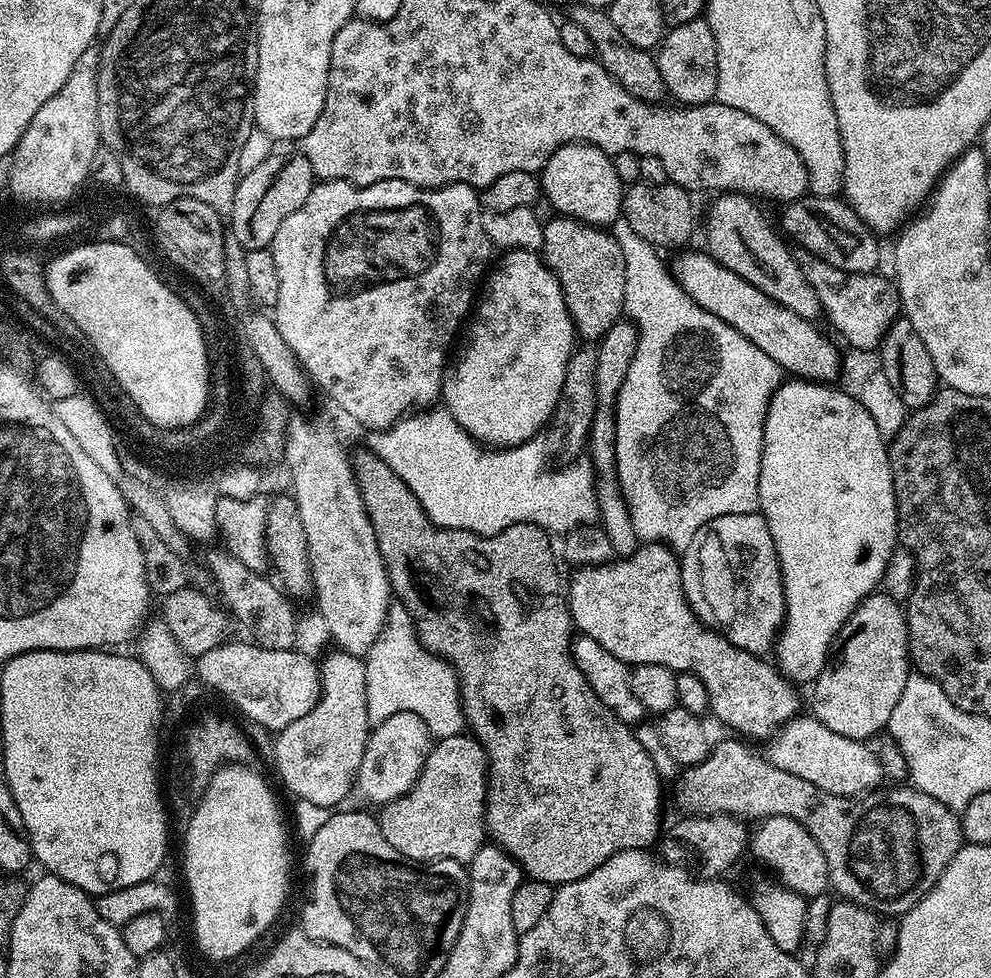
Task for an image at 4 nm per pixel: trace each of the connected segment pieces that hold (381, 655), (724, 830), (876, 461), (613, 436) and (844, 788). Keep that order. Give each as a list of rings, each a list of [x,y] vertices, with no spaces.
[[[399,602],[389,604],[384,628],[366,653],[364,669],[366,670],[366,718],[369,725],[375,726],[386,722],[386,718],[399,712],[409,712],[418,714],[418,718],[426,722],[433,737],[454,736],[465,731],[466,721],[464,708],[460,704],[460,683],[456,681],[456,671],[442,657],[434,655],[426,646],[422,646],[416,627],[412,625],[410,614]]]
[[[693,816],[680,818],[659,841],[659,855],[669,864],[683,866],[700,878],[720,878],[724,871],[750,848],[750,828],[743,819],[734,816]]]
[[[788,378],[777,388],[768,403],[768,413],[764,419],[764,449],[762,450],[762,466],[758,478],[758,494],[760,495],[759,511],[770,526],[770,538],[774,538],[776,556],[780,560],[780,577],[784,580],[784,626],[780,629],[778,643],[774,648],[775,663],[789,680],[797,685],[807,685],[815,681],[816,676],[824,668],[828,654],[832,651],[832,642],[836,633],[850,618],[850,614],[867,596],[881,587],[884,571],[890,562],[892,549],[897,547],[896,539],[896,495],[894,482],[888,465],[888,444],[879,433],[874,420],[866,412],[857,397],[850,391],[832,388],[831,383],[815,380]]]
[[[627,320],[616,321],[614,326],[597,343],[595,362],[595,396],[596,408],[594,421],[588,431],[586,450],[590,452],[589,461],[593,471],[597,474],[596,504],[598,520],[607,538],[613,555],[617,559],[628,559],[640,547],[636,531],[633,528],[632,516],[629,514],[628,503],[624,493],[620,489],[619,479],[616,476],[617,456],[617,422],[616,422],[616,400],[621,392],[622,383],[629,373],[630,362],[633,361],[637,352],[637,338],[639,336],[635,325]]]
[[[797,714],[768,737],[762,755],[778,766],[778,770],[786,770],[786,774],[803,778],[818,786],[818,790],[826,790],[826,794],[859,798],[879,789],[880,780],[885,779],[884,768],[880,765],[877,753],[873,749],[871,752],[868,747],[865,741],[834,734],[830,726],[818,722],[811,714]]]

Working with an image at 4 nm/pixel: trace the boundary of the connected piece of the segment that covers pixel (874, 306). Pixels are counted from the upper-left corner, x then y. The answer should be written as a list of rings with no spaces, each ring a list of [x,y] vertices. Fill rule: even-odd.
[[[803,250],[797,251],[795,258],[802,274],[806,274],[806,282],[810,282],[814,294],[818,294],[821,313],[826,320],[828,316],[837,334],[860,352],[879,349],[886,330],[902,312],[895,283],[876,272],[843,272],[838,266],[830,266],[830,262]]]

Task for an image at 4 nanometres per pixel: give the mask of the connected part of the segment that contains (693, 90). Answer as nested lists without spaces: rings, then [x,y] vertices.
[[[697,18],[684,25],[669,27],[655,53],[656,65],[662,74],[665,93],[684,106],[709,103],[718,86],[718,50],[712,27],[707,19]]]

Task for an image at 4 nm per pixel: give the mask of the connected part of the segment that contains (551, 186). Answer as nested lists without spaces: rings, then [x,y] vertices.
[[[567,144],[558,150],[546,162],[546,166],[539,173],[540,186],[543,199],[561,216],[569,216],[575,220],[581,220],[584,224],[608,226],[612,219],[619,217],[624,202],[625,185],[621,184],[618,174],[614,174],[612,157],[593,144]]]

